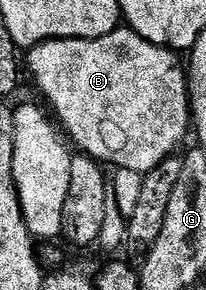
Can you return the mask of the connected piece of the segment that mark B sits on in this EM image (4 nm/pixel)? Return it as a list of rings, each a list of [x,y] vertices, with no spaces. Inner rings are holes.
[[[118,28],[95,40],[60,38],[40,42],[28,51],[27,58],[29,74],[53,105],[60,129],[67,138],[69,133],[68,141],[74,147],[77,145],[82,155],[89,155],[97,163],[110,162],[113,168],[131,169],[144,176],[151,168],[163,164],[163,160],[174,157],[177,145],[184,140],[185,133],[190,133],[189,84],[182,59],[180,62],[174,51],[143,40],[133,30]]]

